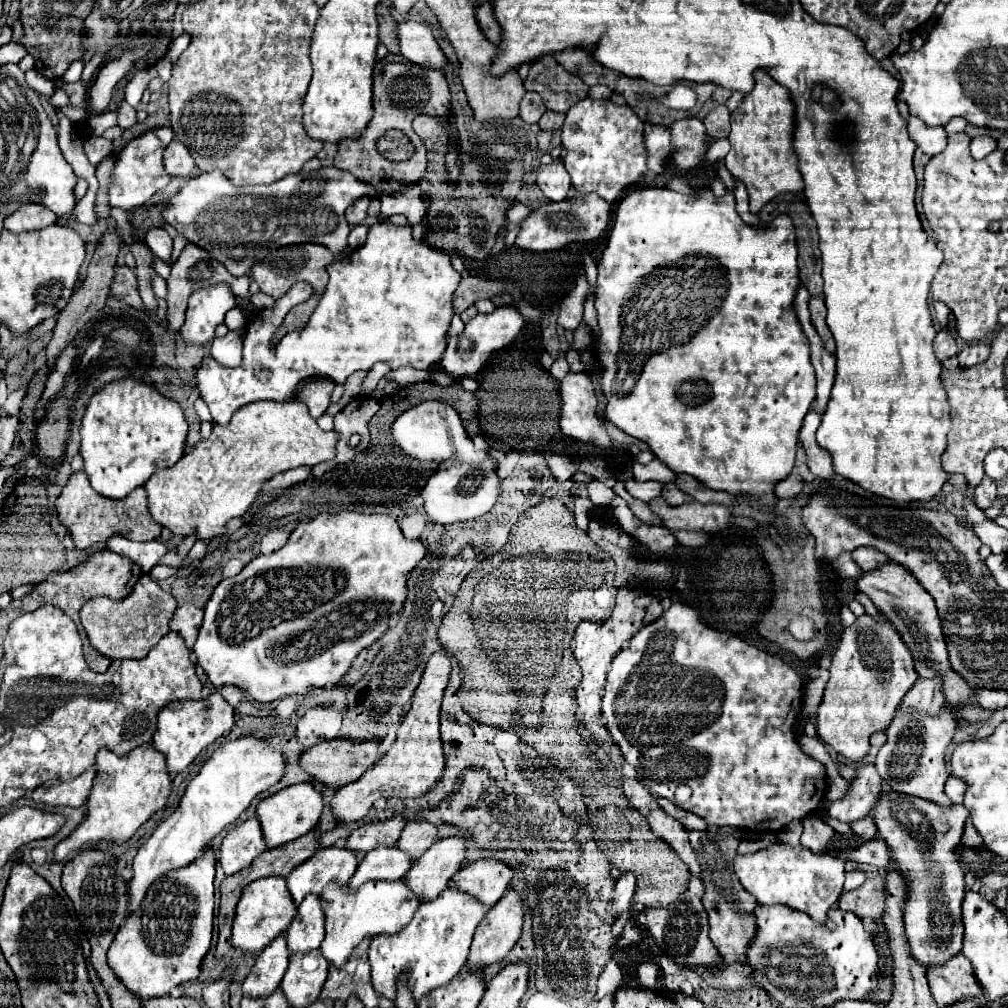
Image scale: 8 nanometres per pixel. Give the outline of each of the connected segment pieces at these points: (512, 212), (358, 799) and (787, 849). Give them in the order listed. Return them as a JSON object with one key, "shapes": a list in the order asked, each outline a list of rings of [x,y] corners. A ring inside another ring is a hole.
{"shapes":[[[[515,203],[515,205],[507,211],[507,221],[511,221],[511,223],[521,223],[523,217],[527,217],[527,215],[529,215],[527,207],[521,205],[521,203]]],[[[445,651],[433,653],[425,667],[421,683],[413,693],[411,709],[397,729],[395,743],[359,781],[353,781],[341,787],[333,795],[331,807],[339,821],[345,821],[345,823],[361,821],[379,797],[385,797],[385,799],[421,797],[429,793],[429,789],[437,781],[441,781],[443,769],[445,769],[445,757],[443,757],[443,743],[439,733],[439,709],[443,701],[443,691],[449,685],[449,675],[451,675],[451,661],[445,655]]],[[[775,843],[757,853],[737,855],[733,867],[741,885],[761,905],[789,905],[791,909],[807,913],[821,925],[829,925],[827,913],[837,905],[845,881],[845,861],[841,861],[839,855],[815,855],[803,845],[793,847],[787,843]]]]}

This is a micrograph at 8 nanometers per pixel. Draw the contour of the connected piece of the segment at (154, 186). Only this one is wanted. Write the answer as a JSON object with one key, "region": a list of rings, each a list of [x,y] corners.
{"region":[[[147,131],[141,137],[131,139],[121,151],[113,153],[115,167],[111,171],[111,183],[107,187],[111,207],[133,211],[135,207],[149,201],[159,189],[163,189],[171,181],[171,177],[167,177],[167,171],[163,169],[163,151],[165,145],[157,139],[153,131]]]}

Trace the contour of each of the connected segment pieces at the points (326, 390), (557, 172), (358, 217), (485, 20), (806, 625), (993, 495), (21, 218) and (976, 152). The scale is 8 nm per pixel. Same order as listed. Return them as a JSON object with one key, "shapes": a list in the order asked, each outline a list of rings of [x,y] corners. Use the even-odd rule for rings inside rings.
{"shapes":[[[[327,379],[307,381],[305,385],[299,387],[297,401],[305,403],[309,407],[309,413],[311,413],[313,419],[319,419],[327,411],[329,403],[331,403],[333,387],[335,387],[335,383],[333,381],[327,381]]],[[[555,159],[549,165],[541,165],[537,169],[537,185],[549,201],[563,201],[571,189],[571,179],[563,161]]],[[[363,196],[345,211],[345,218],[351,225],[361,224],[367,218],[367,210],[370,204],[370,198]]],[[[483,3],[483,5],[477,7],[477,21],[479,21],[479,27],[483,29],[483,35],[491,43],[497,45],[501,41],[501,29],[499,29],[499,23],[495,21],[495,17],[493,17],[491,3]]],[[[793,617],[789,623],[789,633],[797,641],[809,641],[815,637],[815,623],[807,617]]],[[[983,477],[983,481],[975,487],[975,503],[979,509],[987,509],[997,499],[997,485],[991,477]]],[[[31,203],[31,205],[21,205],[13,215],[9,215],[5,219],[5,227],[13,233],[21,233],[21,231],[49,227],[55,221],[57,221],[57,215],[51,209]]],[[[981,135],[981,137],[975,137],[971,141],[971,155],[975,159],[983,159],[987,157],[991,151],[997,149],[997,141],[993,137],[987,137],[987,135]]]]}

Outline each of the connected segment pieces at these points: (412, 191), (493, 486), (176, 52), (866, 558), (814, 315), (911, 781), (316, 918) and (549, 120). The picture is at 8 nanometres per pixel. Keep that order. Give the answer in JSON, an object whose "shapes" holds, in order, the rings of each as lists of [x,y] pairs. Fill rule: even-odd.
{"shapes":[[[[403,185],[399,195],[383,195],[381,197],[381,215],[391,217],[393,213],[403,213],[407,217],[407,225],[419,225],[425,217],[427,201],[421,199],[419,185]]],[[[489,455],[489,459],[483,465],[473,463],[459,463],[451,465],[447,469],[439,469],[425,489],[421,491],[421,497],[425,499],[425,511],[435,523],[459,523],[469,521],[475,517],[485,515],[497,501],[501,493],[501,483],[497,475],[497,459]]],[[[179,35],[179,37],[171,43],[171,47],[169,47],[169,51],[167,51],[167,59],[169,59],[171,63],[175,63],[177,57],[187,49],[187,45],[189,45],[189,35]]],[[[861,547],[861,549],[855,549],[853,553],[853,559],[857,561],[859,567],[863,567],[863,571],[873,571],[885,563],[889,563],[891,559],[885,557],[885,553],[873,549],[873,547]]],[[[823,295],[809,299],[809,311],[811,311],[811,323],[817,329],[819,337],[823,339],[825,349],[829,349],[833,353],[835,351],[835,339],[833,339],[833,335],[831,335],[827,323],[825,323],[825,301],[823,301]]],[[[943,707],[939,717],[915,717],[911,711],[897,711],[895,719],[887,727],[887,743],[879,749],[875,767],[893,791],[921,797],[943,807],[951,807],[951,799],[943,793],[945,781],[949,777],[945,765],[945,749],[955,733],[955,717],[951,707]]],[[[311,893],[297,907],[297,915],[287,929],[287,947],[291,953],[305,953],[319,949],[325,937],[325,915],[321,909],[321,899]]],[[[547,111],[547,113],[541,117],[541,121],[539,121],[539,127],[541,127],[543,131],[555,131],[555,129],[561,129],[561,125],[563,125],[563,119],[565,119],[565,115],[563,115],[563,113]]]]}

